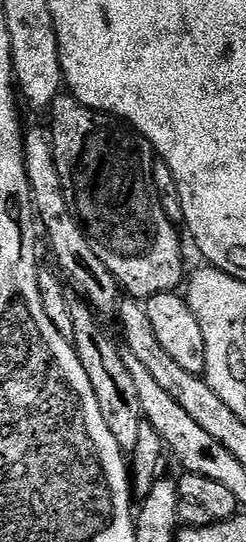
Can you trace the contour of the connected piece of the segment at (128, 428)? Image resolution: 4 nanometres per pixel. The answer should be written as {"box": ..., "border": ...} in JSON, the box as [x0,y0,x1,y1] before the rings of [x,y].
{"box":[67,297,143,453],"border":[[[70,297],[67,301],[67,313],[71,313],[73,326],[71,342],[73,348],[77,350],[83,370],[87,373],[87,381],[91,381],[91,389],[95,389],[95,401],[99,401],[99,413],[103,413],[103,421],[107,421],[107,429],[111,429],[111,437],[115,437],[122,451],[131,453],[135,449],[135,441],[139,441],[139,429],[143,422],[139,393],[135,393],[131,373],[127,373],[127,365],[123,365],[123,361],[119,358],[118,346],[113,345],[97,324],[95,319],[97,317],[84,298]]]}

